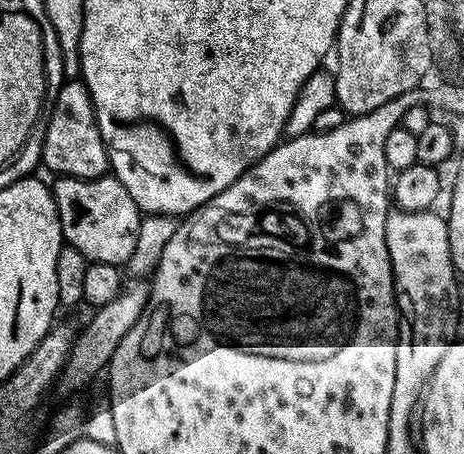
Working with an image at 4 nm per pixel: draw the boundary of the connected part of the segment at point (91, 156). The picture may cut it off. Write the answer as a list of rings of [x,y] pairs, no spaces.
[[[83,79],[61,83],[59,94],[51,101],[48,129],[44,132],[42,164],[56,172],[57,177],[73,176],[79,180],[93,180],[109,171],[108,147],[96,125],[92,96]]]

